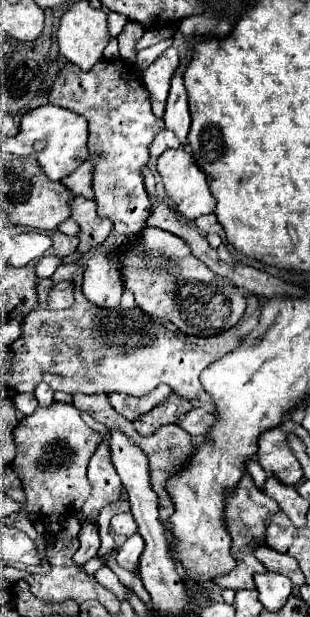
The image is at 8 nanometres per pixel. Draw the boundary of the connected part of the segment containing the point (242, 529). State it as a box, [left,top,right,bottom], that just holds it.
[215,475,279,589]

